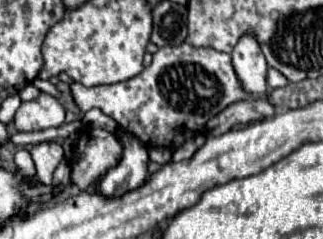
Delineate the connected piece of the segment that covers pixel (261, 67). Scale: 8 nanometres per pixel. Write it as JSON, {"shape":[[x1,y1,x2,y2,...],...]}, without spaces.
{"shape":[[243,35,235,45,233,67,241,81,241,87,253,97,265,97,267,93,267,63,259,49,259,43,251,35]]}

